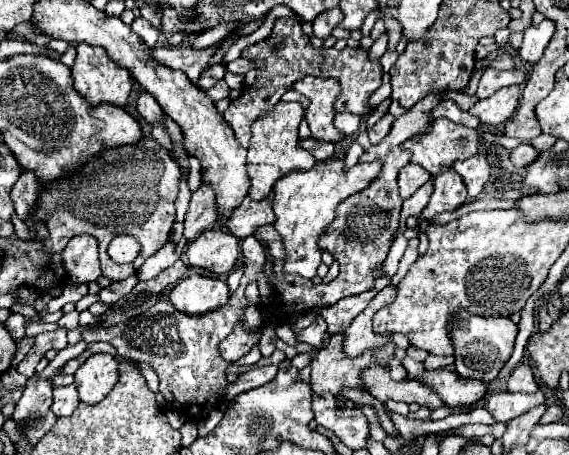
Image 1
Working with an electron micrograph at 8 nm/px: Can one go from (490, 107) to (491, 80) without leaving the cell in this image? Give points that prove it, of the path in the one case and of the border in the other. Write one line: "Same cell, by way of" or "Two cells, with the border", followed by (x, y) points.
Two cells, with the border (479, 99), (489, 98), (489, 96), (492, 96), (493, 94), (495, 94), (495, 92), (498, 92), (501, 88), (506, 88), (507, 86), (523, 86)

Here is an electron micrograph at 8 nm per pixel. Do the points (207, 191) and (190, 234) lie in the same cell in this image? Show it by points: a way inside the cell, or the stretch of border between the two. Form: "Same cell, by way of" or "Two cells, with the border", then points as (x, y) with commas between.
Same cell, by way of (191, 222)

